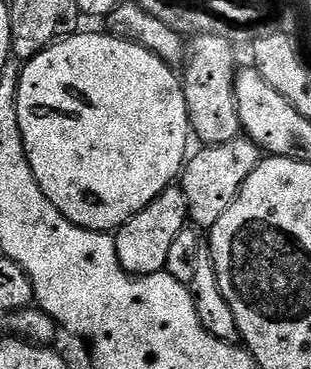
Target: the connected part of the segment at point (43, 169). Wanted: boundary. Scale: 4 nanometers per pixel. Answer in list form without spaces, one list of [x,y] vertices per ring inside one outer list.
[[[78,31],[71,37],[57,41],[50,49],[44,49],[39,55],[24,62],[17,88],[17,110],[19,111],[19,131],[23,135],[23,147],[27,151],[27,159],[31,163],[31,171],[35,171],[35,179],[39,187],[43,187],[43,195],[59,207],[59,211],[71,223],[84,229],[107,233],[116,231],[127,224],[143,207],[147,207],[157,196],[170,188],[180,178],[185,167],[187,154],[190,152],[191,130],[189,127],[189,112],[185,98],[185,86],[182,78],[175,74],[174,66],[159,59],[155,53],[147,51],[130,41],[124,41],[113,36],[108,31],[102,33],[85,33]]]

